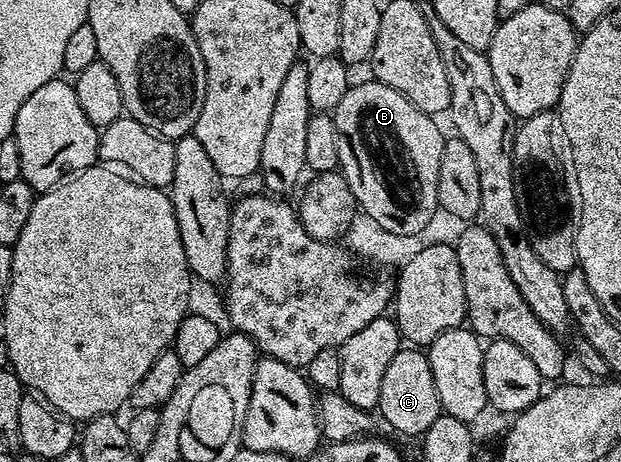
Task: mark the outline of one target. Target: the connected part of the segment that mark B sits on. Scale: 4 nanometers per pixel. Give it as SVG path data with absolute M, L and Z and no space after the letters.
M366 79L360 85L352 84L345 91L345 95L341 95L341 103L337 103L337 107L333 111L333 120L335 129L339 132L339 164L343 177L349 183L349 187L355 196L356 206L360 210L367 212L369 215L377 219L381 227L385 231L393 232L397 235L413 235L414 232L421 231L425 223L429 222L430 213L439 204L439 196L437 195L437 179L439 178L439 168L441 167L441 151L443 150L443 142L445 133L439 130L439 125L434 116L430 113L422 113L411 100L405 95L401 95L393 87L389 87L385 83L374 79Z

